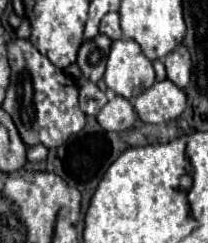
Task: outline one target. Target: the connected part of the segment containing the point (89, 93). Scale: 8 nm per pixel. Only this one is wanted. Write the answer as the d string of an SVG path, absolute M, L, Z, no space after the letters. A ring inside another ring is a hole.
M81 78L79 80L79 108L89 114L95 116L97 110L101 110L101 106L105 106L107 96L97 88L97 84Z

